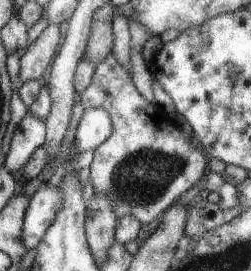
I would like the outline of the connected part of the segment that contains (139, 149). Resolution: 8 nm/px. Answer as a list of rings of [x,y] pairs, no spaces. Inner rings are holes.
[[[112,53],[95,66],[91,79],[92,82],[80,94],[80,103],[84,109],[91,104],[104,109],[110,115],[112,130],[108,138],[93,150],[88,181],[94,194],[104,195],[109,200],[117,220],[128,215],[140,224],[148,224],[176,201],[182,192],[200,180],[200,176],[208,171],[209,158],[191,133],[184,132],[168,120],[158,119],[158,112],[152,112],[150,103],[134,87],[130,72],[118,65]]]

